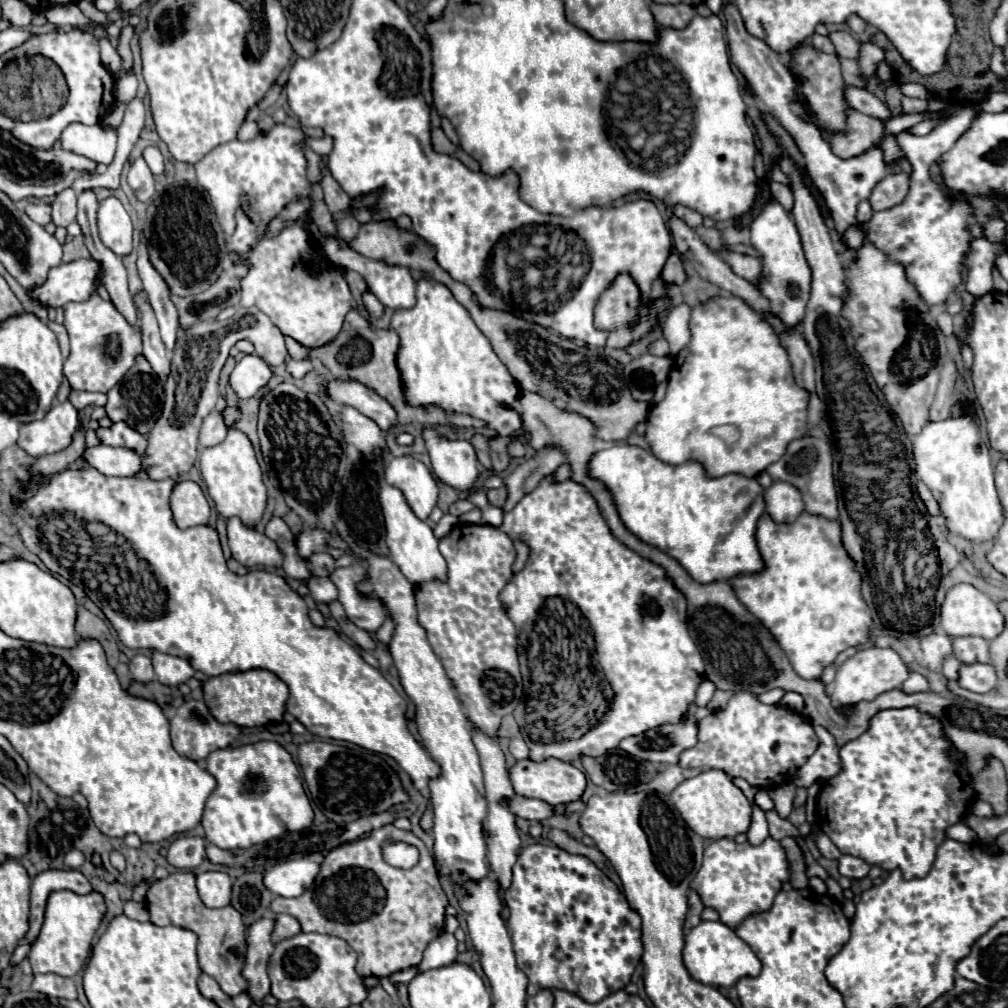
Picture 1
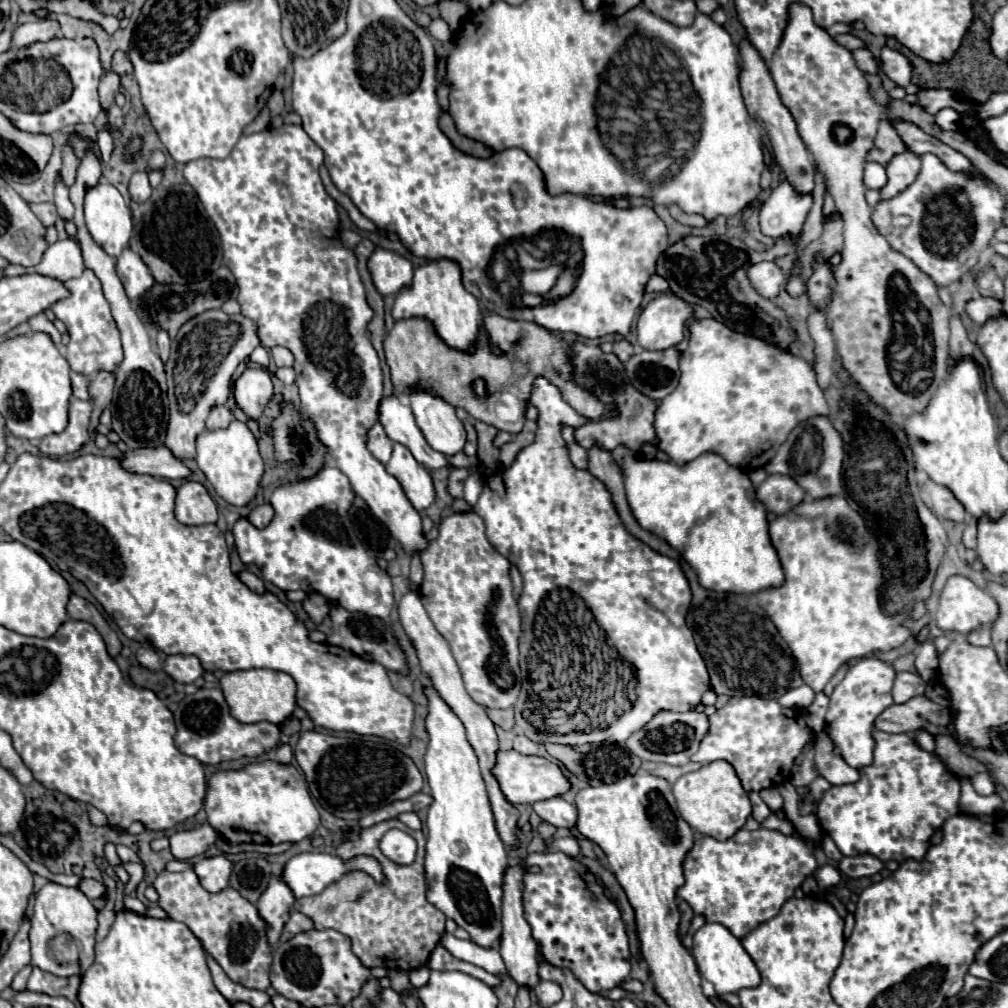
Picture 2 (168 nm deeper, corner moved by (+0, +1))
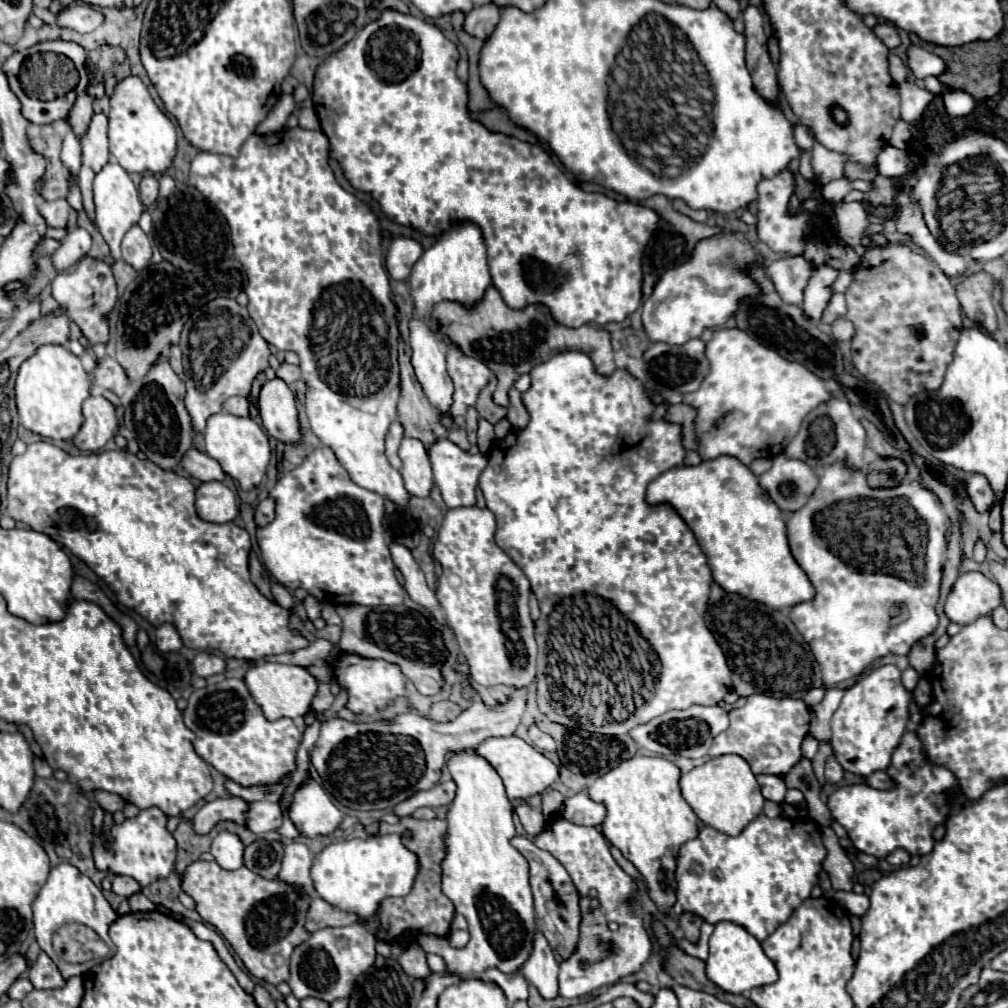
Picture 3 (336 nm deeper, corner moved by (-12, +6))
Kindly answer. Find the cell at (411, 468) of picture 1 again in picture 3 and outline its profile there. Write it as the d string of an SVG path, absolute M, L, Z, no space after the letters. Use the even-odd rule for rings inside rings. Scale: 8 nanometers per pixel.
M404 438L398 450L402 458L402 478L404 478L404 488L418 498L424 498L430 494L432 488L432 468L428 454L424 450L424 444L416 438Z

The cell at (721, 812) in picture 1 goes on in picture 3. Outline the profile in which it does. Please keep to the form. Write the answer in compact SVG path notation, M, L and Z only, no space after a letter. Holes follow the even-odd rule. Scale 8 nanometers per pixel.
M738 754L712 758L702 766L696 766L694 770L682 774L680 790L684 794L684 800L706 826L712 826L728 836L740 834L762 812L764 806L764 796L760 794L756 776L752 774L748 762L744 762L744 758Z

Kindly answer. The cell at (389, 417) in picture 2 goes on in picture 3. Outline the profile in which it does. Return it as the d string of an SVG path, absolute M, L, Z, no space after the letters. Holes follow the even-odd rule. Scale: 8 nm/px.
M438 440L430 450L434 482L448 508L476 504L476 486L482 472L482 454L460 450L450 440Z

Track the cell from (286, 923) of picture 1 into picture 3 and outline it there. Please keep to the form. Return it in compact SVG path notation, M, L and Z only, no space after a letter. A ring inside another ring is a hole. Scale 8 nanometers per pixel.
M314 898L310 902L310 910L308 910L308 932L316 932L328 926L348 926L358 922L358 918L354 914L342 912L338 908L334 908L332 904L324 902L322 898Z

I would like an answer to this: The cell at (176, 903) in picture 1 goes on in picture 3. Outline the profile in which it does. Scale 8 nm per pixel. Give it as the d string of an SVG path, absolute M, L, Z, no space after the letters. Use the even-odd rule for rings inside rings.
M198 860L186 868L182 890L196 900L196 910L202 920L222 932L252 976L270 984L288 980L290 954L296 944L310 936L306 930L310 900L302 896L298 886L280 882L278 878L260 878L246 866L228 872L216 862Z

